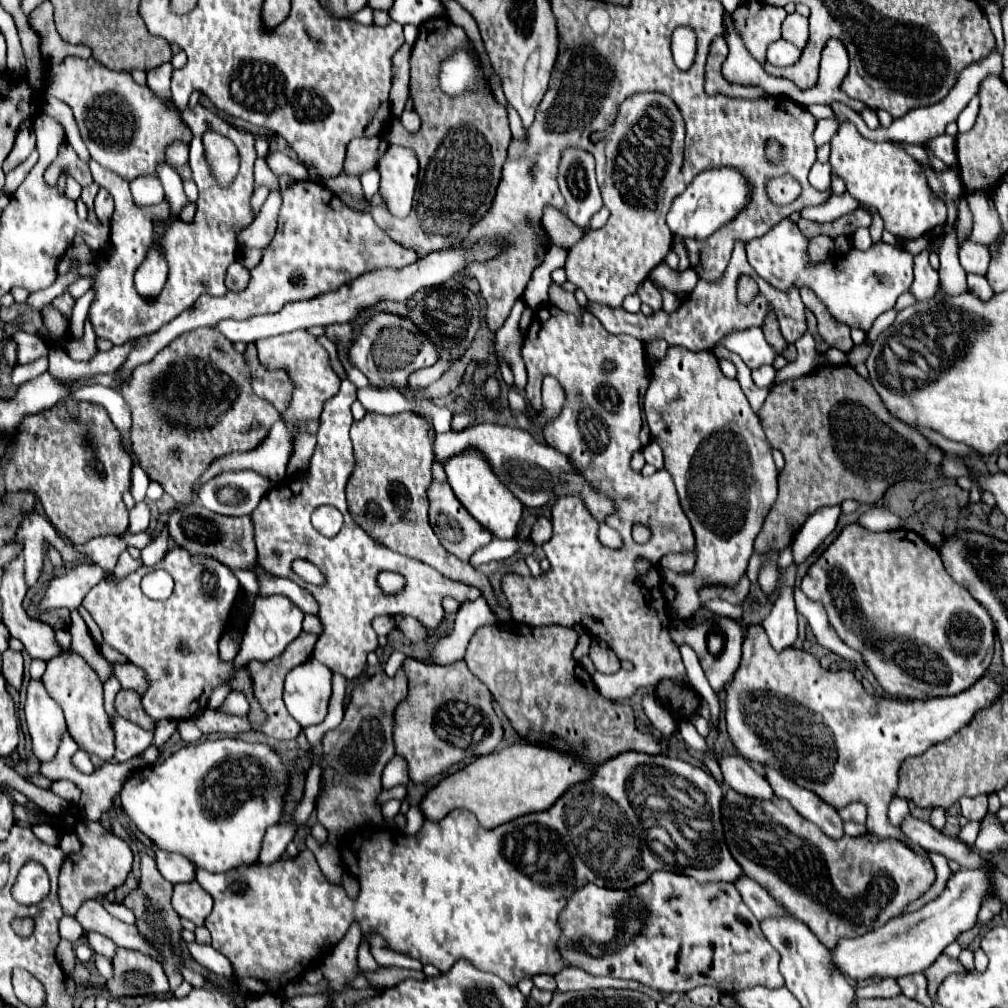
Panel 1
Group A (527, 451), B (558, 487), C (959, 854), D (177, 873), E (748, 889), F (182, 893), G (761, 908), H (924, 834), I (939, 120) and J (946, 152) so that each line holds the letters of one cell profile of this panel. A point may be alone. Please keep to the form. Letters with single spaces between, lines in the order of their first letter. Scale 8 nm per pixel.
A B
C H
D
E G
F
I
J

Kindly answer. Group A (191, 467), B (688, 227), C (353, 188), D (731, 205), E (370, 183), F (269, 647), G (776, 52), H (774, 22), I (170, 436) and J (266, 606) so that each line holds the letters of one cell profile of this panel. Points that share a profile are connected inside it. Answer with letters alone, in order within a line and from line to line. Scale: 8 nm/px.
A I
B D
C
E
F J
G
H

